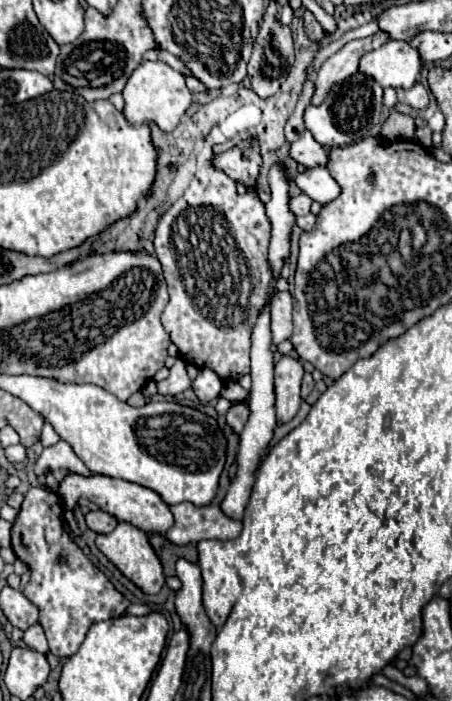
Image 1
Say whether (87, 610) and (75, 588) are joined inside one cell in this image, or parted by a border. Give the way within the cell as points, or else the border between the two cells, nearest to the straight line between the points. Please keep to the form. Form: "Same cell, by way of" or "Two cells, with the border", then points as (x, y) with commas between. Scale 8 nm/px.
Same cell, by way of (78, 599)

